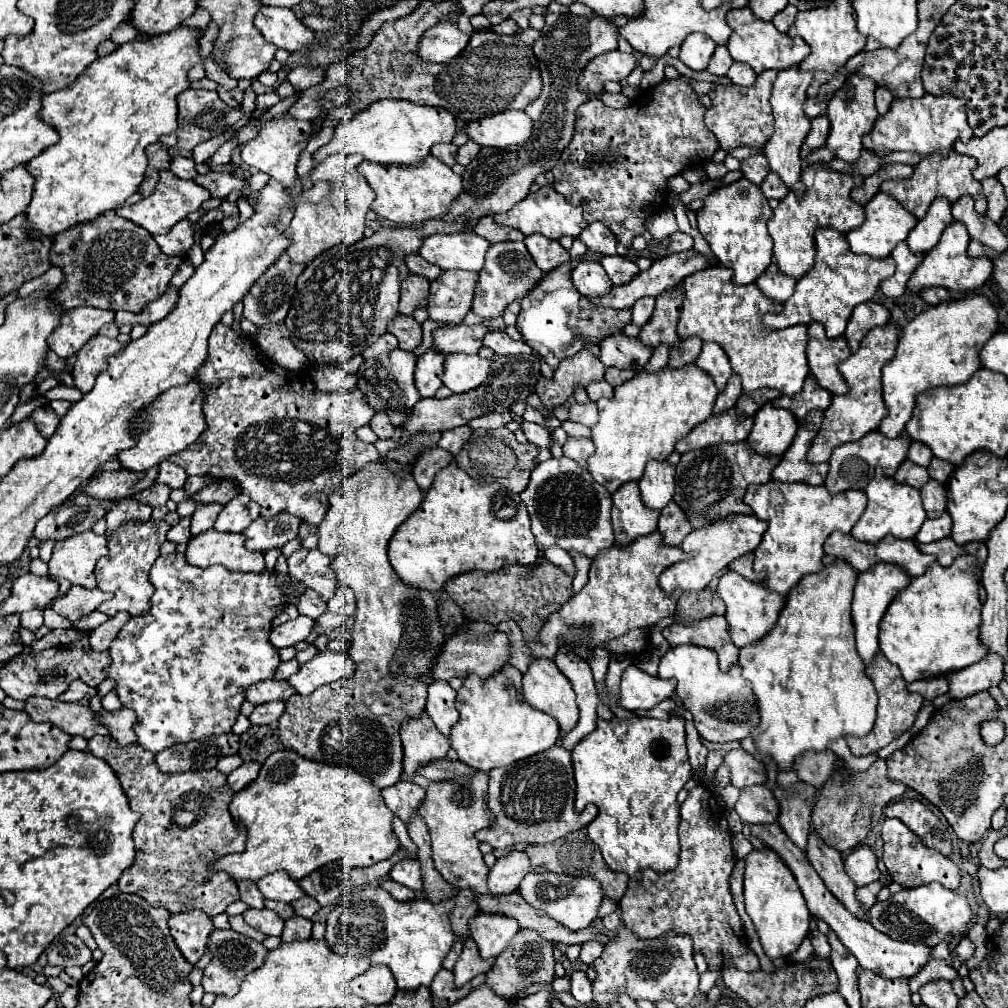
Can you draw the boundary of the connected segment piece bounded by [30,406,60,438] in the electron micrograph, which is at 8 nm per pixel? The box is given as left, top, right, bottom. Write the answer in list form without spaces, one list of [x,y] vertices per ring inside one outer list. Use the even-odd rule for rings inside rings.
[[[42,406],[42,408],[34,410],[34,414],[32,414],[30,418],[36,422],[38,430],[42,430],[42,434],[44,434],[46,438],[50,438],[50,436],[56,432],[58,424],[60,424],[60,418],[58,418],[58,416],[54,414],[54,410],[50,410],[48,406]]]

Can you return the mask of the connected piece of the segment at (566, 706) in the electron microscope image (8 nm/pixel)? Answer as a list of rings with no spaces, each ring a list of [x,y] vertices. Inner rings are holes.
[[[534,660],[524,674],[522,680],[522,696],[524,700],[552,718],[556,718],[560,726],[560,734],[574,730],[578,724],[578,706],[576,694],[570,686],[570,680],[564,678],[552,660]]]

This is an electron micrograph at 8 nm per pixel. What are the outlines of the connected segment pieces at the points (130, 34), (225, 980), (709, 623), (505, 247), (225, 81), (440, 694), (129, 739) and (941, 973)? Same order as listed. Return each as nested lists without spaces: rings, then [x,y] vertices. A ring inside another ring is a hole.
[[[124,22],[122,26],[118,26],[118,30],[114,30],[114,34],[112,34],[112,42],[116,44],[116,46],[120,46],[120,44],[126,44],[126,42],[132,42],[132,40],[136,40],[136,30],[134,28],[130,28],[130,22]]]
[[[214,930],[208,942],[208,950],[212,952],[212,962],[204,968],[204,978],[202,978],[202,986],[204,992],[212,992],[216,996],[226,994],[226,996],[234,996],[238,992],[240,982],[244,980],[244,974],[252,972],[254,968],[258,968],[262,964],[262,956],[268,954],[268,950],[256,942],[250,940],[234,930]]]
[[[710,616],[698,622],[672,624],[662,630],[662,636],[670,646],[694,644],[694,646],[704,646],[714,650],[720,658],[720,668],[724,672],[738,660],[740,648],[732,644],[724,616]]]
[[[524,242],[490,244],[490,248],[486,252],[484,268],[480,272],[480,280],[476,284],[472,312],[480,318],[500,316],[508,304],[512,304],[514,300],[522,300],[538,284],[538,280],[542,280],[542,276],[544,276],[544,272],[534,264]]]
[[[206,58],[206,60],[204,60],[204,66],[206,66],[206,74],[208,74],[210,80],[218,82],[218,84],[224,86],[226,90],[234,90],[234,88],[236,88],[236,82],[230,80],[230,76],[222,70],[222,66],[220,66],[218,62],[214,62],[212,58]]]
[[[432,682],[428,686],[426,712],[444,736],[450,736],[452,724],[458,720],[454,698],[456,698],[456,690],[448,682]]]
[[[100,694],[92,698],[92,711],[98,716],[100,723],[109,729],[109,736],[118,740],[118,744],[128,746],[136,744],[136,734],[134,734],[134,724],[136,724],[136,714],[130,708],[122,708],[115,712],[106,711],[102,708]],[[132,728],[132,730],[130,730]]]
[[[930,960],[926,964],[926,968],[922,968],[914,978],[910,978],[910,990],[912,992],[918,992],[920,986],[924,986],[926,982],[930,980],[938,980],[938,978],[944,978],[944,980],[956,980],[958,978],[958,972],[954,966],[950,966],[946,960]]]

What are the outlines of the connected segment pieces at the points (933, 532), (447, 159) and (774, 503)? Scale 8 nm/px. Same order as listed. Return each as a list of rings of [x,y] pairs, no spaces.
[[[944,512],[940,518],[934,518],[934,520],[926,520],[920,528],[920,532],[916,534],[916,540],[918,542],[936,542],[936,540],[942,540],[946,536],[950,536],[950,530],[952,530],[952,518],[948,512]]]
[[[438,144],[432,148],[432,156],[438,158],[440,162],[444,162],[446,166],[454,166],[456,164],[456,146],[454,144]]]
[[[770,480],[766,484],[752,484],[746,490],[744,502],[754,510],[760,520],[768,522],[762,542],[754,550],[754,570],[766,572],[764,584],[780,596],[786,596],[804,574],[820,572],[824,568],[824,542],[834,530],[850,532],[866,508],[866,494],[848,490],[842,494],[830,494],[824,486],[810,486],[802,482],[782,484]]]

